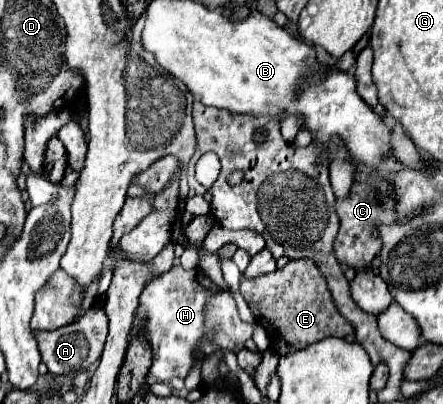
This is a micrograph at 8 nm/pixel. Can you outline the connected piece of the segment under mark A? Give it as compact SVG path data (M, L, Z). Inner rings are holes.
M91 307L75 323L69 323L55 331L43 331L43 333L33 331L33 337L37 337L41 361L47 365L51 375L73 375L73 373L89 367L91 361L95 361L97 357L101 357L107 331L109 331L109 321L107 321L105 309Z

